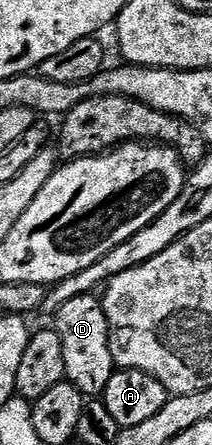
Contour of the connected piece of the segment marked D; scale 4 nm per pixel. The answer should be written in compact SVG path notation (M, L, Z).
M94 293L72 297L72 301L60 305L58 312L52 316L52 327L64 344L64 369L68 382L80 389L83 396L101 396L116 370L110 348L110 326L101 298Z

